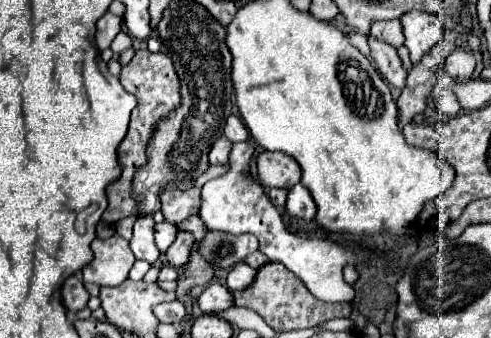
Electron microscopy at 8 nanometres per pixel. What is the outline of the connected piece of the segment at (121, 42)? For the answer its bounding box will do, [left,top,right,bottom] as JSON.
[111,32,133,54]

